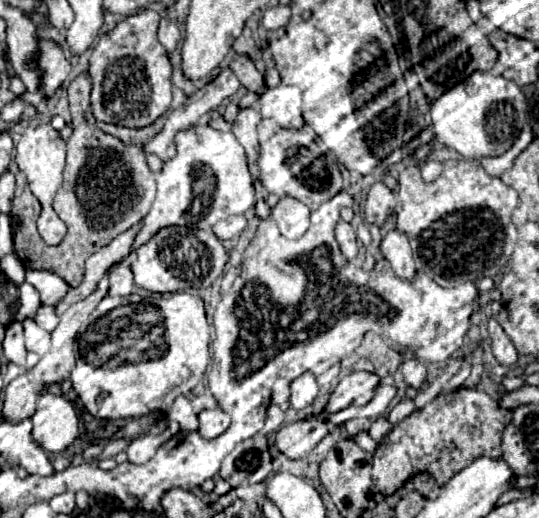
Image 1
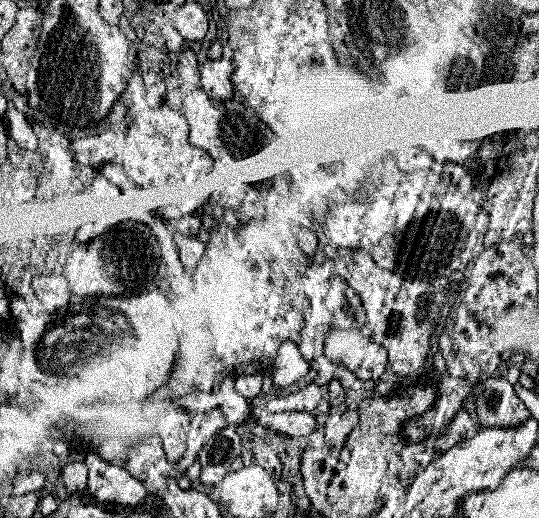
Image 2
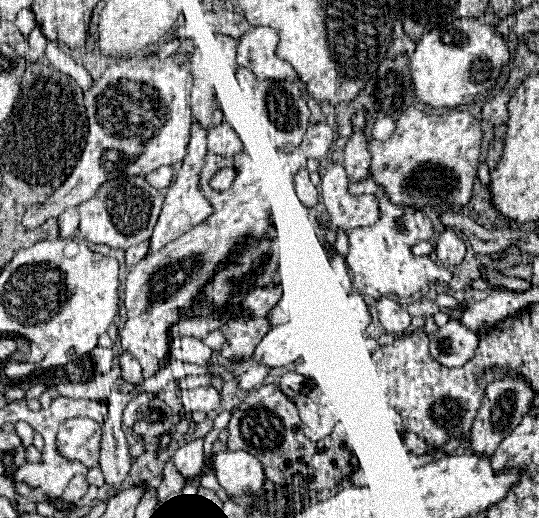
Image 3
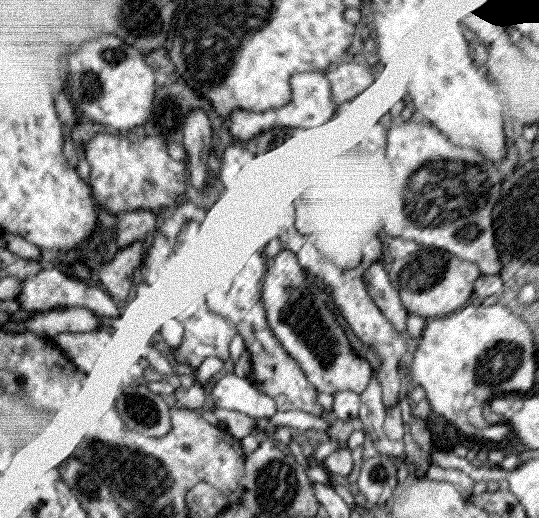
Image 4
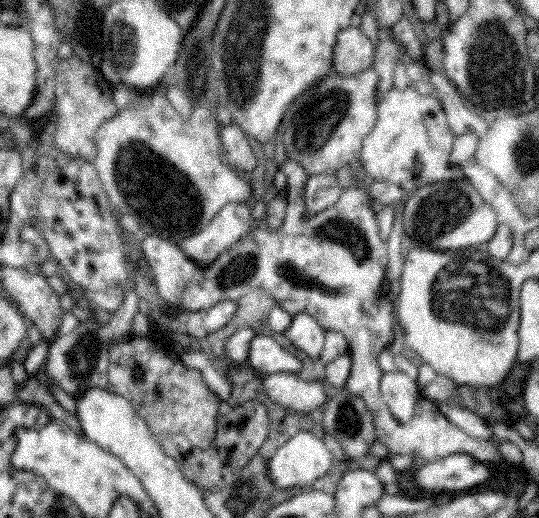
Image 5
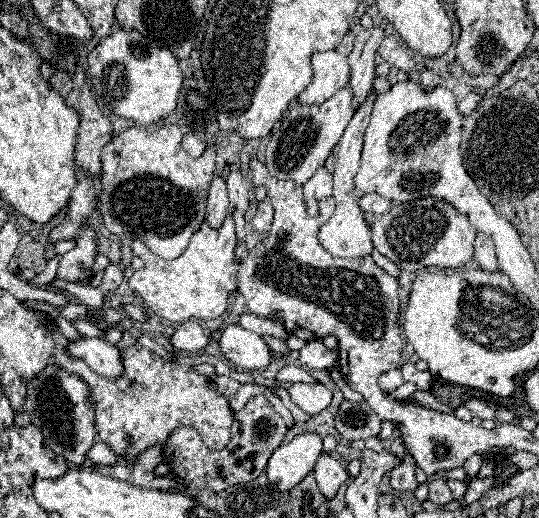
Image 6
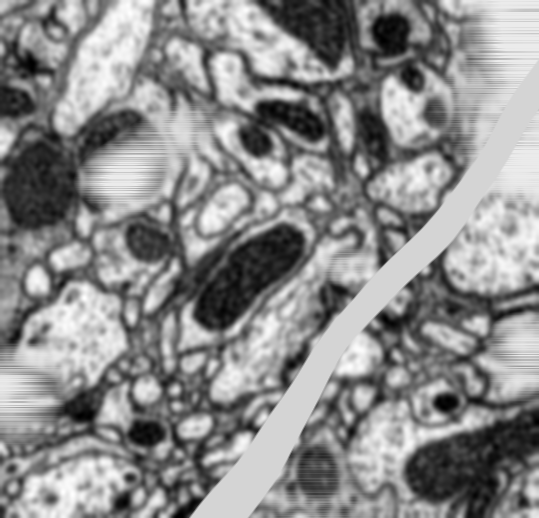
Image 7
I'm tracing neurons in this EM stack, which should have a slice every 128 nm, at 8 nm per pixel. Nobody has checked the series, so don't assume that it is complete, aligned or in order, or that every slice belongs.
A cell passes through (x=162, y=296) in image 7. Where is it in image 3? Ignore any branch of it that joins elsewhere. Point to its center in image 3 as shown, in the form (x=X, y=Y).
(x=183, y=208)

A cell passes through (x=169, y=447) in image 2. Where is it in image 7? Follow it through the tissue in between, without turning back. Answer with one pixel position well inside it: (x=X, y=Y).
(x=146, y=390)

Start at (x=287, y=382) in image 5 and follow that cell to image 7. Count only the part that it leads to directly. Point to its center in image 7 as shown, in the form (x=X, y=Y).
(x=196, y=427)

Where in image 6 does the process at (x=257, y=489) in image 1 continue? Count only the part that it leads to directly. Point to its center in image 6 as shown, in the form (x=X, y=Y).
(x=361, y=495)

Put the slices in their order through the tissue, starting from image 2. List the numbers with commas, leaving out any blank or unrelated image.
2, 5, 1, 6, 3, 4, 7

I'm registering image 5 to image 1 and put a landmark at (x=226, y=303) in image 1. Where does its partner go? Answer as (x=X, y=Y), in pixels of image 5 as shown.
(x=390, y=262)

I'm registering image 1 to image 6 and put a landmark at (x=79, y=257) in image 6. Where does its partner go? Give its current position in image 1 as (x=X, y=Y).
(x=523, y=298)

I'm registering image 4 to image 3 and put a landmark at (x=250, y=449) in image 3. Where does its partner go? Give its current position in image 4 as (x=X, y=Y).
(x=288, y=509)

